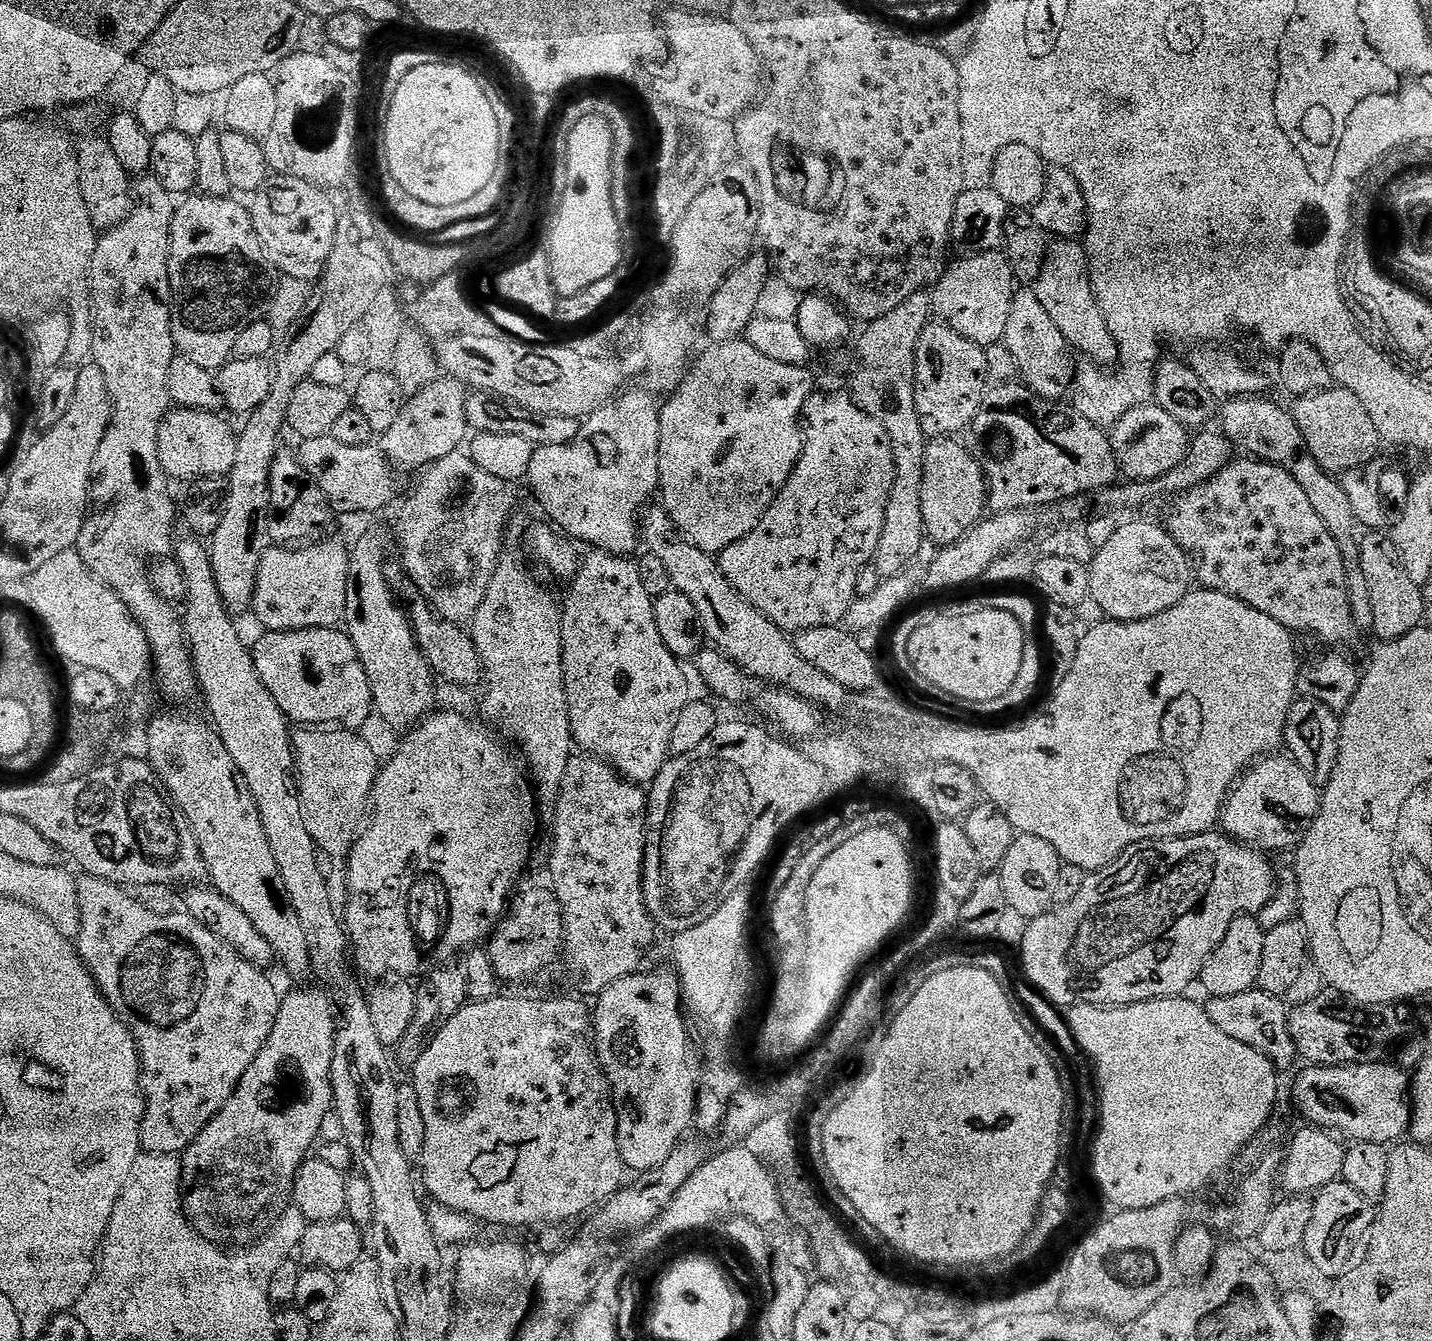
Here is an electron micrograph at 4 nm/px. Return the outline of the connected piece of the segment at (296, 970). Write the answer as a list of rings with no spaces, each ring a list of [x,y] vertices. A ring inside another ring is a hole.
[[[160,710],[147,721],[148,753],[146,759],[158,778],[164,784],[172,801],[176,803],[181,814],[186,818],[190,830],[194,830],[194,838],[200,847],[204,859],[207,879],[211,887],[220,892],[234,906],[238,906],[248,915],[250,922],[262,933],[262,938],[270,942],[272,955],[296,982],[304,982],[307,976],[313,975],[310,962],[310,950],[306,947],[306,937],[298,914],[286,894],[286,886],[282,886],[282,874],[278,874],[278,866],[274,863],[274,854],[270,850],[270,842],[266,842],[266,830],[262,830],[262,818],[258,818],[258,806],[254,806],[254,794],[250,794],[250,786],[246,786],[246,778],[234,766],[234,758],[230,758],[230,750],[222,742],[215,728],[207,719],[199,720],[184,710]]]

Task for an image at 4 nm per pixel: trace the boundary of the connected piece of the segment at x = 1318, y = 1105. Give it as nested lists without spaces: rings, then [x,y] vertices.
[[[1360,1063],[1326,1067],[1313,1065],[1296,1080],[1300,1112],[1309,1125],[1350,1137],[1351,1141],[1385,1146],[1401,1141],[1411,1127],[1409,1073],[1395,1063]]]

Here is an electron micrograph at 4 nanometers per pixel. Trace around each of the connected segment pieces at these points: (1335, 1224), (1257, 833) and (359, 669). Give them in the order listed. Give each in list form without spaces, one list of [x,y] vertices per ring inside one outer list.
[[[1337,1182],[1327,1184],[1315,1193],[1310,1226],[1306,1226],[1302,1247],[1306,1254],[1310,1254],[1310,1262],[1314,1262],[1321,1277],[1339,1278],[1357,1263],[1358,1257],[1365,1251],[1373,1219],[1373,1201],[1358,1194],[1354,1186]]]
[[[1272,754],[1267,758],[1261,758],[1236,781],[1228,794],[1228,800],[1219,819],[1223,835],[1231,836],[1236,843],[1246,844],[1265,854],[1284,852],[1287,848],[1295,850],[1299,848],[1309,826],[1318,814],[1321,795],[1321,789],[1312,781],[1310,774],[1306,774],[1306,770],[1302,770],[1302,766],[1298,766],[1287,755]]]
[[[339,627],[307,628],[297,632],[265,631],[259,642],[252,647],[254,666],[262,686],[270,690],[270,698],[278,702],[282,714],[296,726],[332,726],[328,724],[345,724],[348,730],[360,730],[368,716],[373,715],[372,691],[366,678],[366,670],[354,650],[354,642],[347,631]]]

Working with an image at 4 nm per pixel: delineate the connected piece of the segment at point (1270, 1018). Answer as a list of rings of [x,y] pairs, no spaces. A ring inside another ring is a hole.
[[[1253,990],[1246,994],[1234,994],[1231,998],[1213,996],[1207,1002],[1208,1017],[1210,1022],[1214,1022],[1214,1026],[1218,1026],[1218,1030],[1230,1034],[1230,1038],[1237,1042],[1246,1042],[1246,1046],[1258,1050],[1258,1054],[1276,1065],[1277,1069],[1284,1070],[1292,1063],[1297,1063],[1296,1047],[1288,1021],[1289,1009],[1281,997]]]

